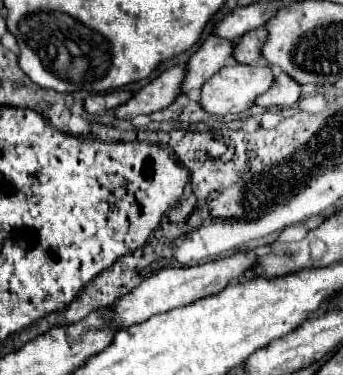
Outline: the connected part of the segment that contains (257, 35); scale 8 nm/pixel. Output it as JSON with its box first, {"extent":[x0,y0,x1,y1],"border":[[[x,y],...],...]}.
{"extent":[234,26,268,64],"border":[[[262,26],[260,30],[250,30],[238,40],[238,46],[234,50],[234,58],[240,64],[258,64],[262,58],[262,46],[268,38],[268,30]]]}

